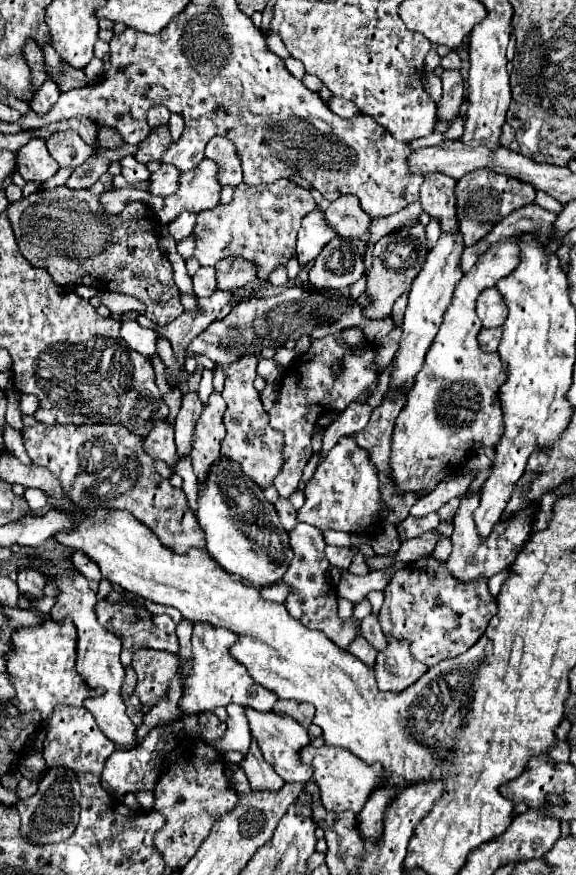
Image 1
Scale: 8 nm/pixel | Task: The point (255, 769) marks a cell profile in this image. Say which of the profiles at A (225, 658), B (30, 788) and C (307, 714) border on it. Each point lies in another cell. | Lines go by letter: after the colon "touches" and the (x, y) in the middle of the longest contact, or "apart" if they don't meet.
A: apart
B: apart
C: apart

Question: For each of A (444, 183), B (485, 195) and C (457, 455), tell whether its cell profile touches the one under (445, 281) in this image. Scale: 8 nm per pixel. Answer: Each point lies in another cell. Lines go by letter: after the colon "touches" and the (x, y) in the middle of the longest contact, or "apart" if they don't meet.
A: touches (449, 231)
B: touches (462, 236)
C: touches (437, 332)

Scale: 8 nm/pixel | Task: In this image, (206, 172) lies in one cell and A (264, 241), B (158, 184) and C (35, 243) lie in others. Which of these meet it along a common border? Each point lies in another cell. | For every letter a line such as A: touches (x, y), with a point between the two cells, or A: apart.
A: touches (209, 208)
B: touches (178, 186)
C: touches (156, 219)

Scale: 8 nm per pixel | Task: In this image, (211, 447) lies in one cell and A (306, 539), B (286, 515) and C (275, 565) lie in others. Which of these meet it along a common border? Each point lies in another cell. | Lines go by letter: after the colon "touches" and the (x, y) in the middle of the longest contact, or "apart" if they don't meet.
A: apart
B: apart
C: touches (208, 467)

